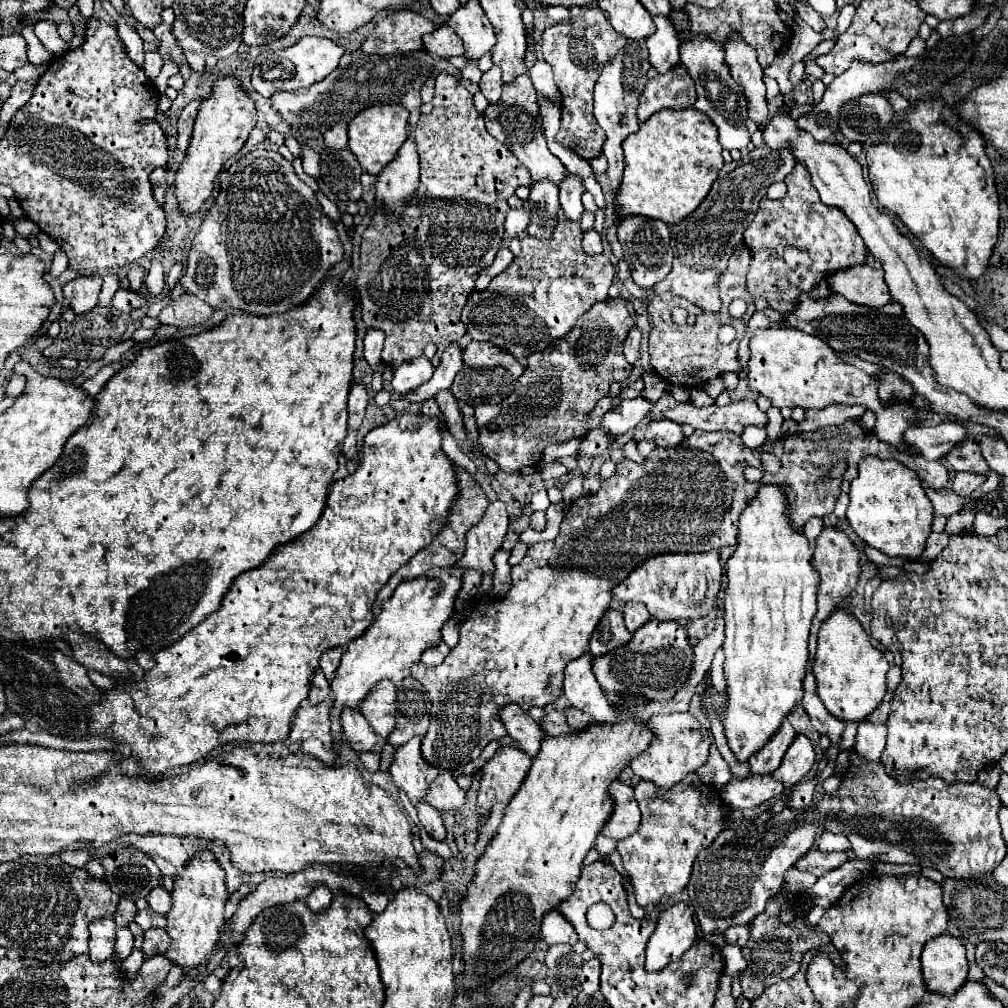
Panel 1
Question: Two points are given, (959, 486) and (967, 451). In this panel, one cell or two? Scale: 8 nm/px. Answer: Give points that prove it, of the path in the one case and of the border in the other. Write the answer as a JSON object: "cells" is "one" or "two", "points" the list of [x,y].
{"cells":"two","points":[[956,473],[970,472],[973,474],[983,475],[987,477]]}

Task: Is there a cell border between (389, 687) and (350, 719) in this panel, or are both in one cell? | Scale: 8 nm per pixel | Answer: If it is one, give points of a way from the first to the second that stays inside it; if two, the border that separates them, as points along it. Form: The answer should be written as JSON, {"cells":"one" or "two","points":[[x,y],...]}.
{"cells":"two","points":[[360,707],[361,712],[365,715],[365,718],[371,723],[374,733],[377,733],[382,739],[386,739]]}

